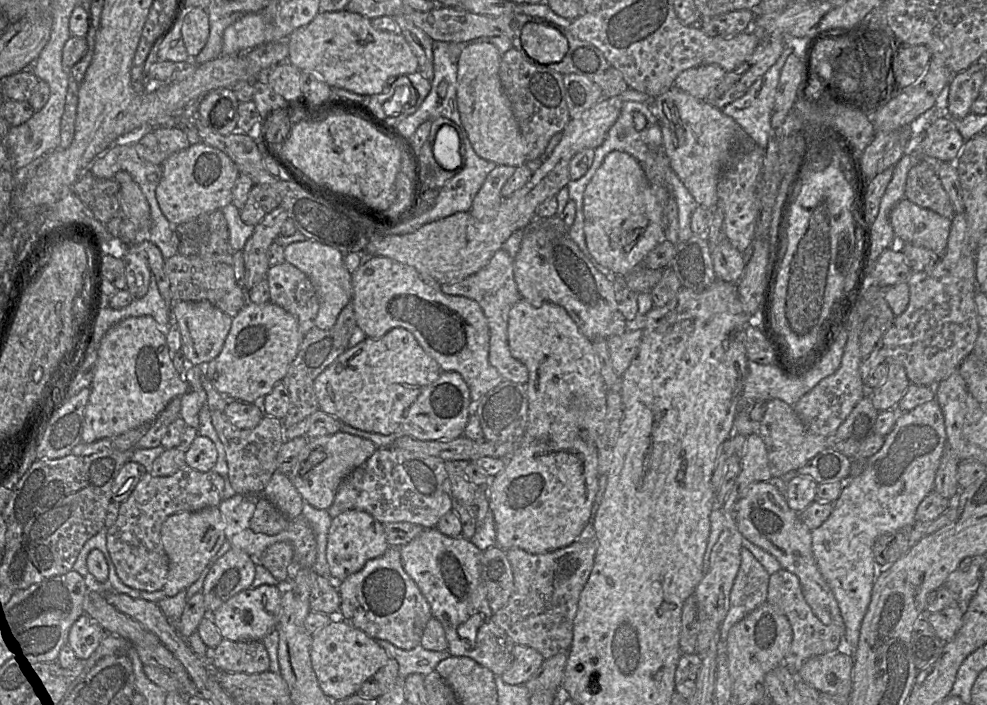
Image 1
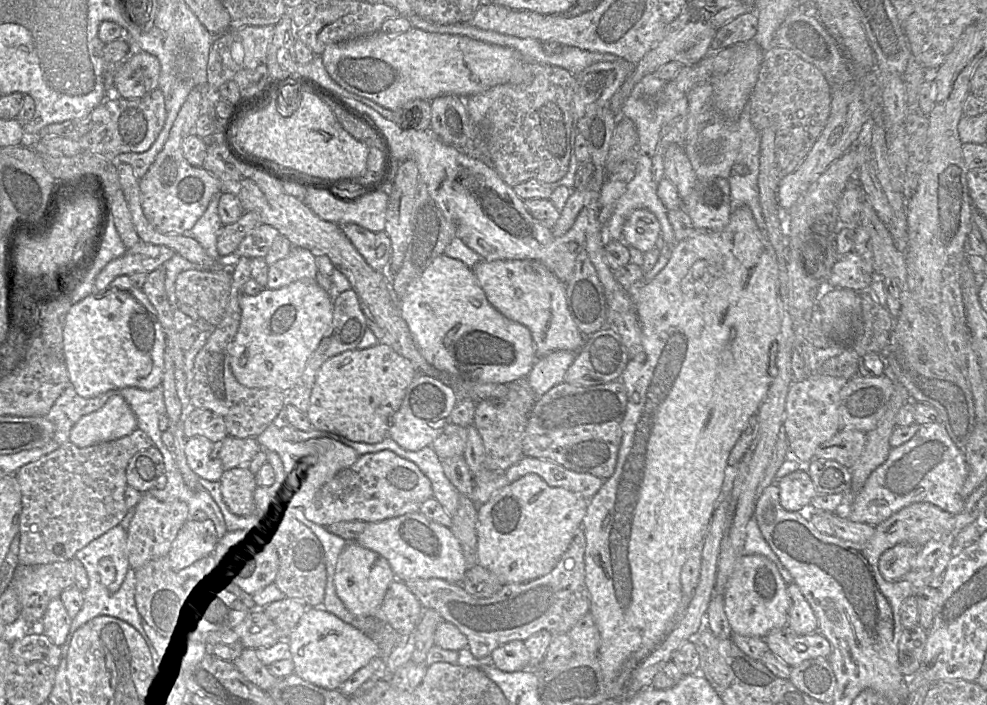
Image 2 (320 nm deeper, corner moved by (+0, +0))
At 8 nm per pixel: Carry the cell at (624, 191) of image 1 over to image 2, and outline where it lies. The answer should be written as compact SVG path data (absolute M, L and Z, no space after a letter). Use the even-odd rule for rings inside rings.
M636 209L627 217L622 228L622 240L645 253L655 248L661 233L657 217L647 209Z

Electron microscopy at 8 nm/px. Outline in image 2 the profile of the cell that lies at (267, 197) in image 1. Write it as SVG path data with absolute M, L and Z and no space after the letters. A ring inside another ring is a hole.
M249 211L244 212L235 223L224 225L219 230L216 243L220 257L234 254L243 238L258 224L261 224L258 214Z

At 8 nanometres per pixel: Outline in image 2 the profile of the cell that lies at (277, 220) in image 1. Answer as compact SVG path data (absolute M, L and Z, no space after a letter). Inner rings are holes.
M240 257L232 270L230 297L220 323L199 350L194 361L194 378L189 390L190 403L193 407L204 408L221 416L229 436L236 438L257 437L284 410L287 391L267 388L249 388L242 385L234 376L230 363L231 345L237 334L240 320L240 297L243 286L251 278L250 259Z

